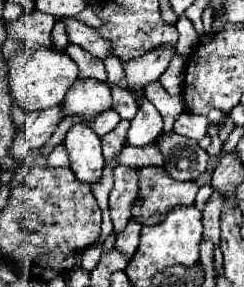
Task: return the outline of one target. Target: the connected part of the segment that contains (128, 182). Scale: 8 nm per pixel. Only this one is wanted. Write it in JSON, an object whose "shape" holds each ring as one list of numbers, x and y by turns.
{"shape":[[117,166,115,186,109,196,111,220,113,220,115,232,121,232,125,228,125,222,129,222,131,208,137,200,137,192,139,192,139,170,129,166]]}

